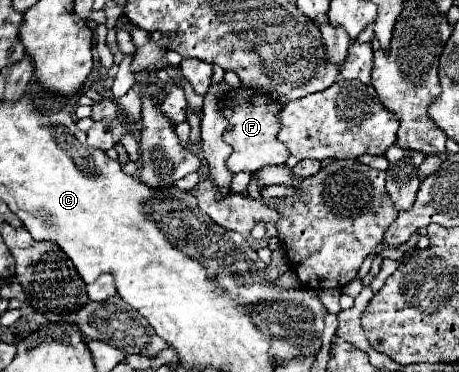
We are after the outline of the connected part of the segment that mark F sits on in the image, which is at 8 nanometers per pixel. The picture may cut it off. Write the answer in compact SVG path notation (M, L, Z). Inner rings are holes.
M257 91L257 103L255 101L235 103L229 99L223 101L223 113L229 119L229 127L225 131L225 143L233 147L233 153L227 159L227 169L231 173L239 173L239 171L253 173L261 167L281 165L287 161L289 157L287 147L277 141L277 131L279 131L277 111L281 111L281 107L273 105L273 99L267 99L267 95L261 95L261 91Z

